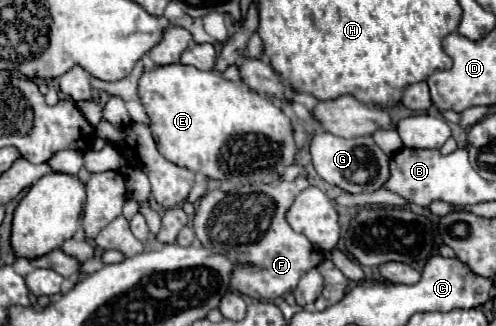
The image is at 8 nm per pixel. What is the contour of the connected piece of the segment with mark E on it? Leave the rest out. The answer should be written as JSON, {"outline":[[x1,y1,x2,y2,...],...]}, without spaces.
{"outline":[[164,65,156,71,146,71,140,77,140,99,150,115,150,129,156,139,160,153,194,173,202,173,208,179,218,181,238,181,240,175,248,175,254,171,278,173,282,175,288,165,296,163,298,147,294,141,292,119,276,107,268,97,248,89,244,83,234,83,216,75,214,71,200,71,188,65]]}

